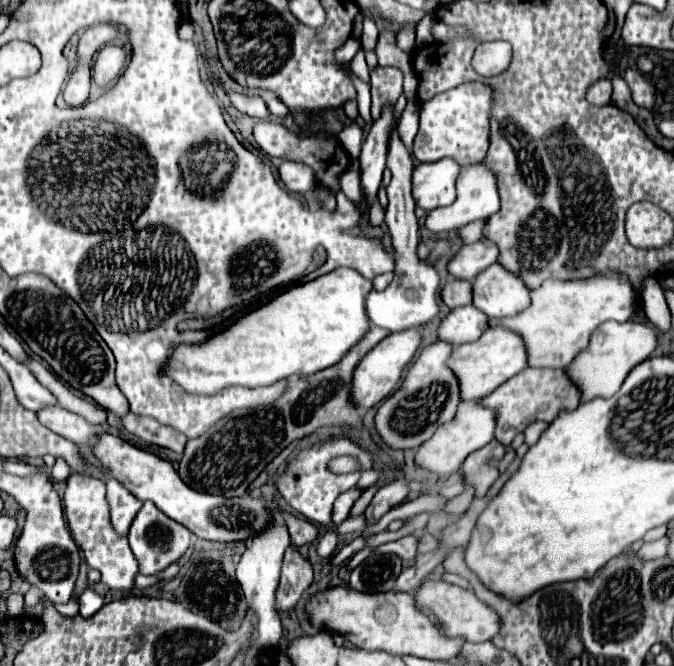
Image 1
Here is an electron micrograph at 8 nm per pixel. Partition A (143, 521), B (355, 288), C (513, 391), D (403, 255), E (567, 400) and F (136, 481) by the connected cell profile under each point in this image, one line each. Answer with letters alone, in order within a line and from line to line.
A
B
C E
D
F

